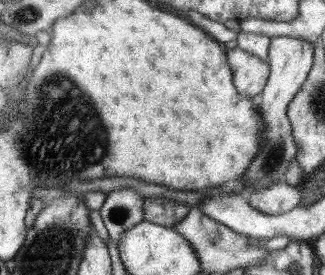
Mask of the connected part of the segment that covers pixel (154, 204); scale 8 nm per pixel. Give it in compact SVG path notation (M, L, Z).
M163 195L163 197L145 199L143 209L145 209L143 211L145 221L149 221L153 225L161 225L161 227L171 227L171 225L183 221L183 217L189 213L191 207L187 207L185 203L179 203L179 201L171 201L167 195Z

